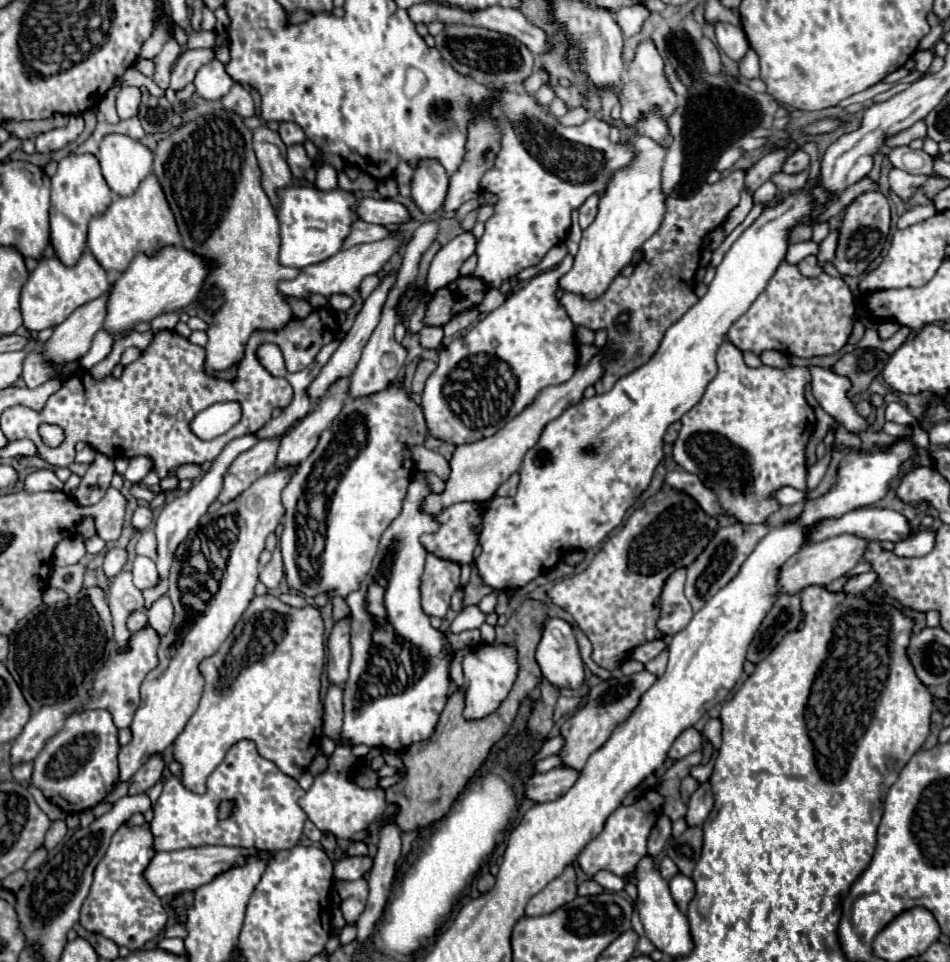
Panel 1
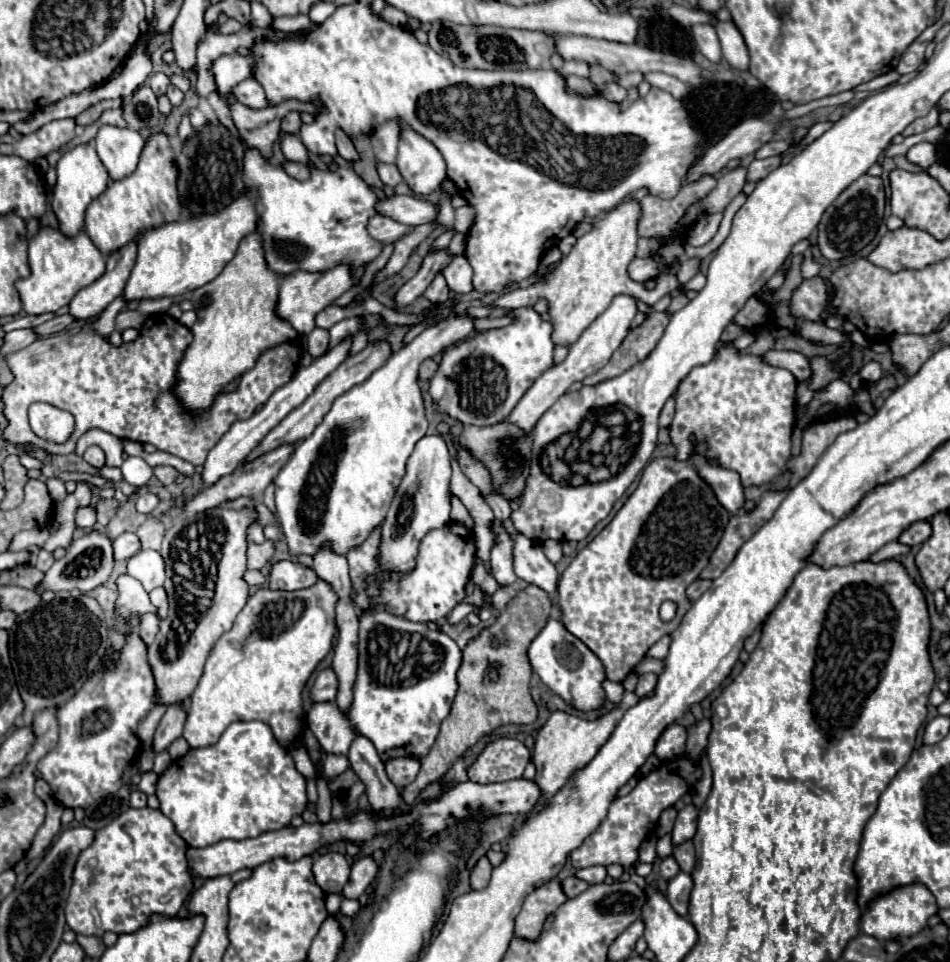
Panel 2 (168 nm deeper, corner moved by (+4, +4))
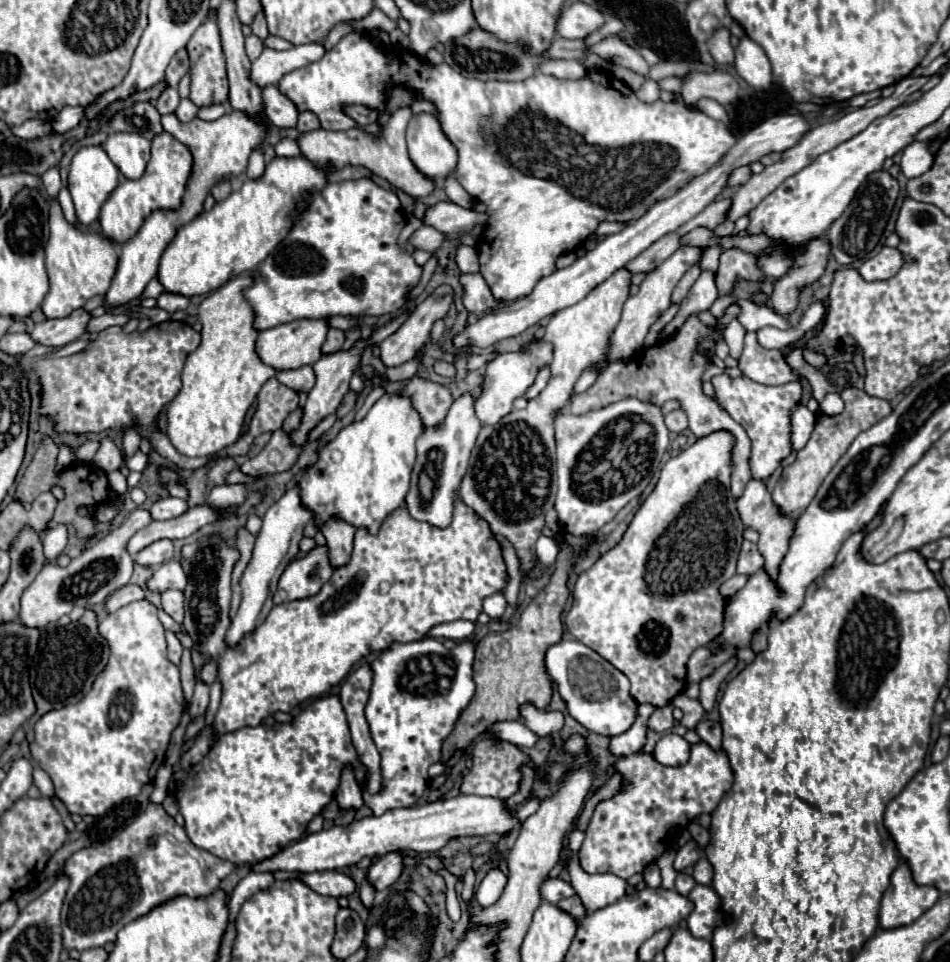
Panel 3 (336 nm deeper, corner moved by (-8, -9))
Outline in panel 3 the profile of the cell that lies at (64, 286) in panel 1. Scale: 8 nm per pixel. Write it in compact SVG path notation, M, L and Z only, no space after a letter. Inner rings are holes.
M58 201L50 207L50 239L46 243L46 271L50 279L50 291L42 301L42 311L48 319L66 317L72 309L84 307L94 295L104 295L116 273L116 251L110 239L100 233L82 231L64 219Z

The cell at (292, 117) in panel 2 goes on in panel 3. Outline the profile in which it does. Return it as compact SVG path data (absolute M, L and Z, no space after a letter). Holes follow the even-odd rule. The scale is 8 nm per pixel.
M304 111L304 113L300 113L296 127L298 127L298 131L304 133L306 129L318 129L320 121L318 121L318 117L312 111Z

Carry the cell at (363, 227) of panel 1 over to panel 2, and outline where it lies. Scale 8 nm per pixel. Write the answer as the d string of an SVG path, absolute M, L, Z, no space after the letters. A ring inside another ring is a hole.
M372 216L368 220L368 234L382 242L382 244L392 244L396 242L398 238L402 238L404 234L408 234L412 228L410 226L404 226L404 224L398 224L396 220L390 220L386 216Z

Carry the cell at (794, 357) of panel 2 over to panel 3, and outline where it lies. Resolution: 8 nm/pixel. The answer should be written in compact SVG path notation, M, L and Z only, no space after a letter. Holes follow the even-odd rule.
M746 333L744 351L738 359L738 367L742 375L762 385L784 385L796 381L796 373L788 367L782 353L778 349L764 349L756 341L756 333Z

